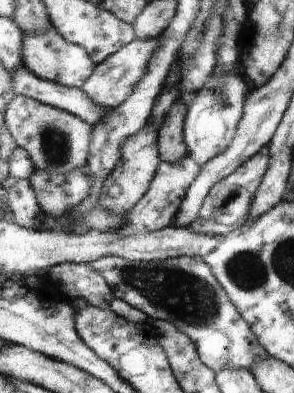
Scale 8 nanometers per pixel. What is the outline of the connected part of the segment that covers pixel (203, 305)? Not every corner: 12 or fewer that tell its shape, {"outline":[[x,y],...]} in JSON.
{"outline":[[200,258],[89,262],[122,300],[170,322],[205,365],[269,357]]}

